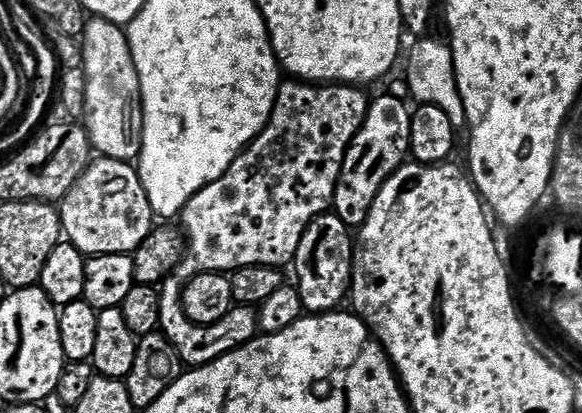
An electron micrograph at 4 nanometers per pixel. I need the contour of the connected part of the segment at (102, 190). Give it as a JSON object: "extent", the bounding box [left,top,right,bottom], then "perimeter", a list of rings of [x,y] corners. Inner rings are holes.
{"extent":[58,157,154,256],"perimeter":[[[97,157],[58,203],[62,234],[85,256],[99,254],[131,255],[154,229],[152,205],[140,179],[140,171],[131,162]]]}

